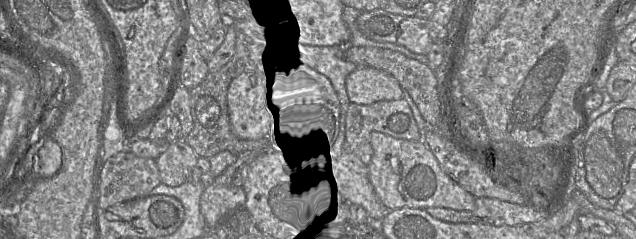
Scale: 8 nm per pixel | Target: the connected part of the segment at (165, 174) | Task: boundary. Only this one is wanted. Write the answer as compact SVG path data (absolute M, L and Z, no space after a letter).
M185 139L167 143L156 159L161 182L176 187L189 181L198 158L195 150Z

